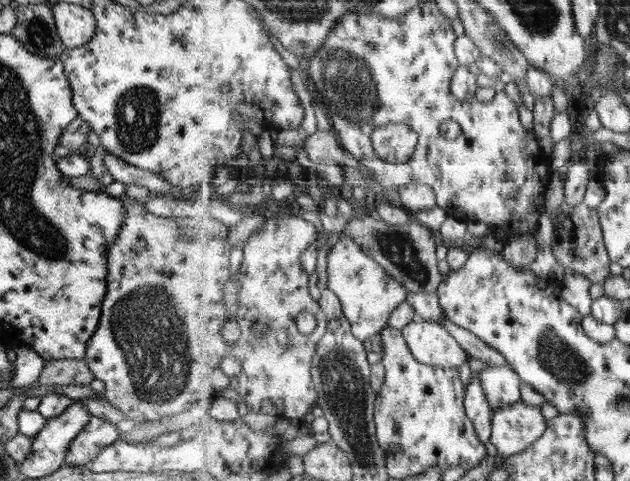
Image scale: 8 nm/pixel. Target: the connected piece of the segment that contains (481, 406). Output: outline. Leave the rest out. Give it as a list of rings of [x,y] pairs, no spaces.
[[[471,370],[472,378],[465,387],[467,417],[474,422],[476,432],[483,442],[490,442],[492,437],[492,420],[494,410],[491,409],[490,402],[483,390],[482,380],[479,370]]]

